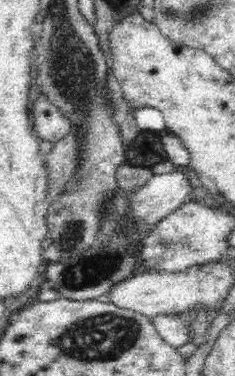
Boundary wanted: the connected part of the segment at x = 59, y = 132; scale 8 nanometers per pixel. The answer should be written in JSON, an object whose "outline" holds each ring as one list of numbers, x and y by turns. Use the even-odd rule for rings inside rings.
{"outline":[[39,94,34,103,33,120,34,132,40,140,56,143,65,138,71,131,71,124,58,107,54,107,48,96]]}

